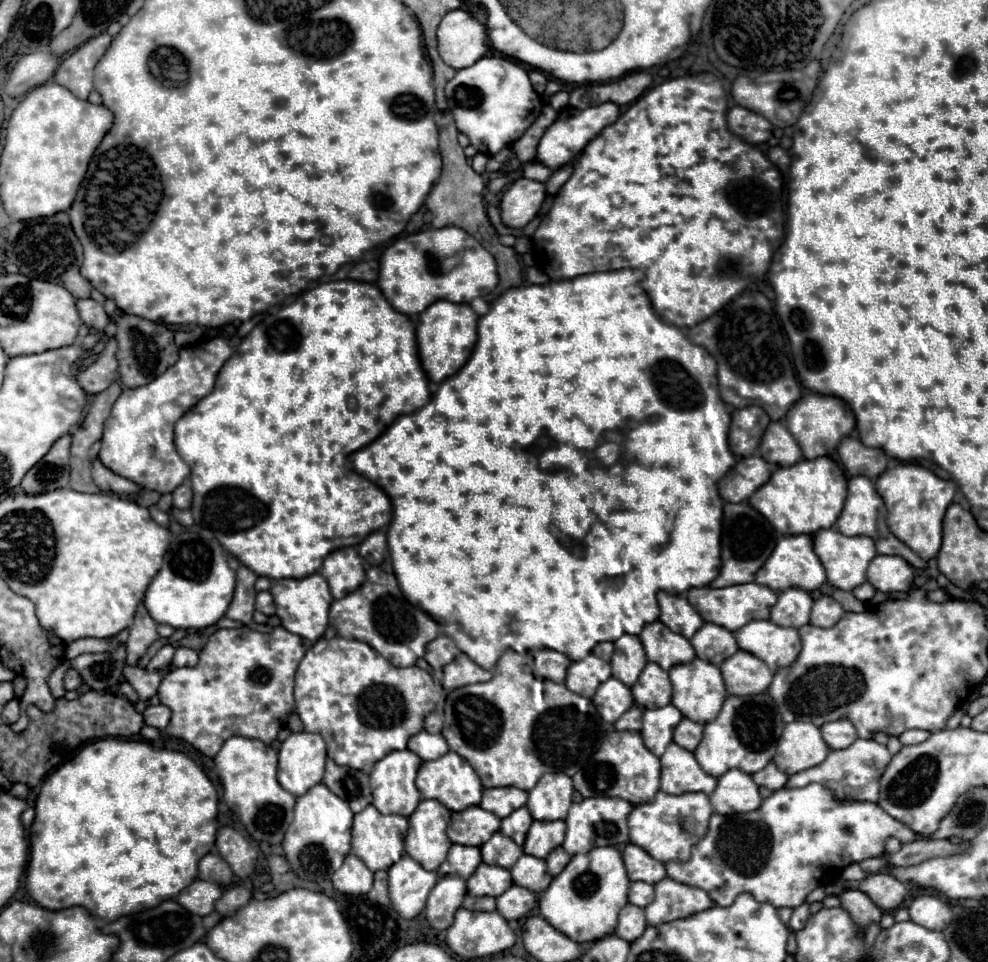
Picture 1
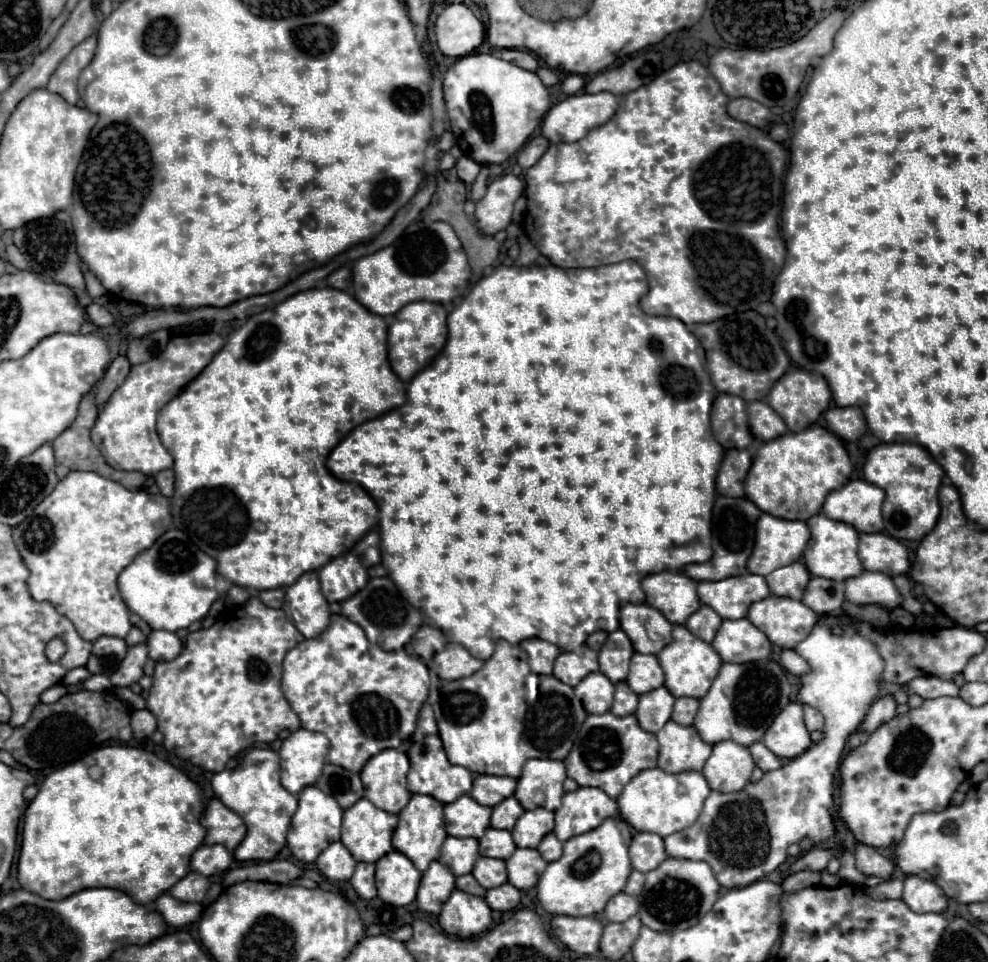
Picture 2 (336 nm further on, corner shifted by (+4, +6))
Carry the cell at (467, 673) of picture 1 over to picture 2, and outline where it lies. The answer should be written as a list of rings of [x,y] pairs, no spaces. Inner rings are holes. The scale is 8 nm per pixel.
[[[450,644],[444,652],[436,654],[434,662],[436,662],[436,674],[442,680],[458,680],[472,676],[484,664],[480,658],[474,658],[466,648],[458,644]]]

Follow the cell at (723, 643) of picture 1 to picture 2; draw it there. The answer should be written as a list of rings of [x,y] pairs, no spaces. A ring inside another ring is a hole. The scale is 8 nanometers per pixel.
[[[700,606],[700,610],[696,610],[696,614],[692,614],[684,626],[698,638],[704,638],[704,642],[712,642],[716,630],[720,628],[720,622],[722,618],[710,606]]]

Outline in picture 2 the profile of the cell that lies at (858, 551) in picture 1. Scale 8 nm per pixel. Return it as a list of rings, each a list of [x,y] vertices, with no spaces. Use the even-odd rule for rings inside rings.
[[[816,514],[808,520],[808,528],[812,532],[812,538],[804,550],[804,564],[808,566],[812,576],[842,582],[842,580],[862,574],[864,568],[858,558],[858,532],[852,526],[848,526],[844,522],[830,520],[824,514]]]

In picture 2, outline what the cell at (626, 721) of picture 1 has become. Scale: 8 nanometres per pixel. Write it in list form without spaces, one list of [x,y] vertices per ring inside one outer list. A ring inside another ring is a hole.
[[[618,682],[610,712],[616,716],[628,716],[636,712],[636,706],[638,706],[638,694],[634,694],[626,682]]]

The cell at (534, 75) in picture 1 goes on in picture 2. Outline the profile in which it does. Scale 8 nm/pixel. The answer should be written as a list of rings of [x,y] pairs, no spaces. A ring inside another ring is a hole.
[[[500,50],[498,56],[520,66],[520,68],[524,68],[524,70],[530,70],[530,72],[536,72],[540,68],[538,60],[530,52],[524,52],[524,50]]]

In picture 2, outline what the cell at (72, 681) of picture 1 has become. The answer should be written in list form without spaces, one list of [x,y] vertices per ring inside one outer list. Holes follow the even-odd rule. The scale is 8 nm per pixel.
[[[72,668],[66,676],[64,676],[64,684],[68,686],[68,684],[80,684],[80,682],[84,682],[86,678],[88,678],[90,674],[88,674],[88,670],[86,668]]]

